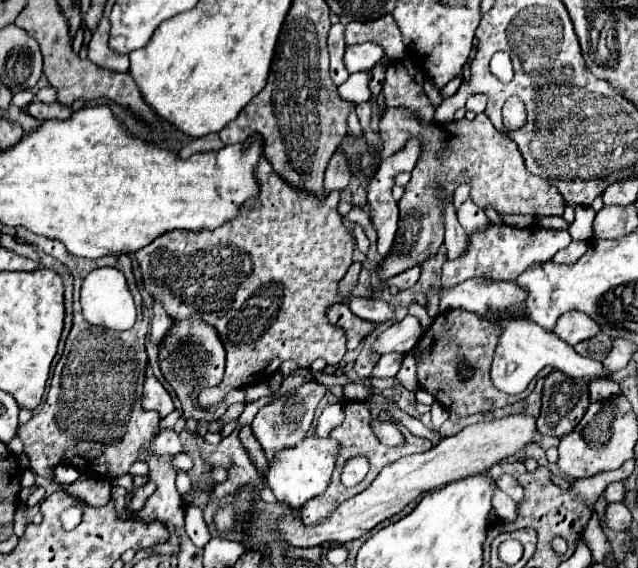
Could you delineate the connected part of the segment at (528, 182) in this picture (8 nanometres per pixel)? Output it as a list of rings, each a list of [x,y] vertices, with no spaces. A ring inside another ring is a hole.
[[[403,106],[399,108],[387,108],[385,114],[381,116],[379,122],[379,136],[383,140],[383,152],[381,158],[389,158],[393,154],[397,154],[399,150],[405,148],[405,144],[411,138],[419,138],[421,140],[421,154],[417,158],[415,168],[411,170],[411,180],[405,186],[405,194],[399,200],[399,234],[395,238],[395,250],[391,250],[391,258],[387,258],[387,262],[381,264],[381,278],[391,278],[399,272],[405,272],[413,266],[423,264],[429,256],[435,256],[439,246],[443,244],[443,232],[445,232],[445,216],[443,216],[443,198],[453,196],[453,192],[461,186],[461,184],[469,184],[471,186],[471,200],[481,206],[483,210],[487,206],[493,206],[497,210],[497,214],[529,214],[529,216],[539,216],[537,212],[563,212],[565,208],[565,200],[561,198],[559,192],[553,190],[553,186],[549,186],[543,178],[533,176],[527,172],[525,164],[523,164],[523,156],[519,152],[519,148],[515,146],[515,142],[511,142],[511,138],[497,130],[487,114],[477,114],[473,120],[469,118],[461,118],[461,120],[453,120],[453,122],[427,122],[423,118],[419,118],[417,114],[413,114],[411,110],[405,110]]]

